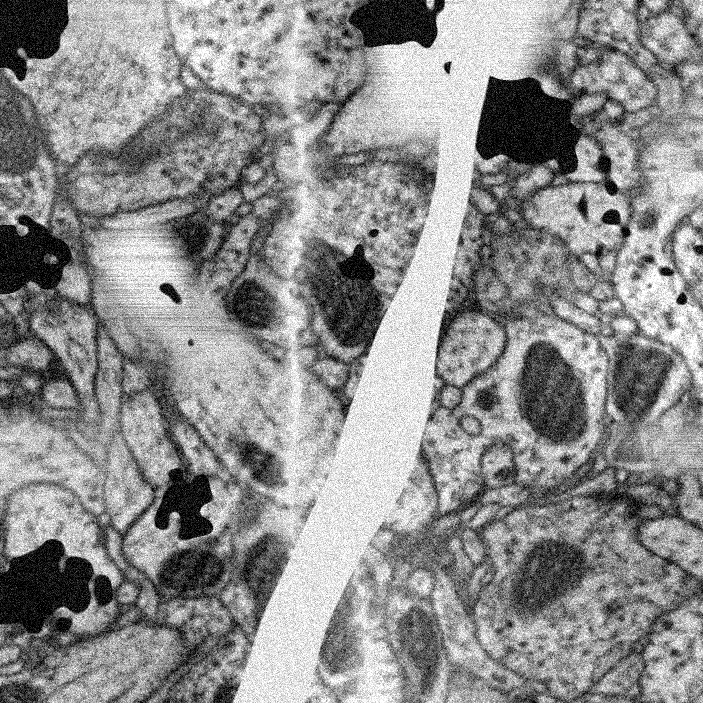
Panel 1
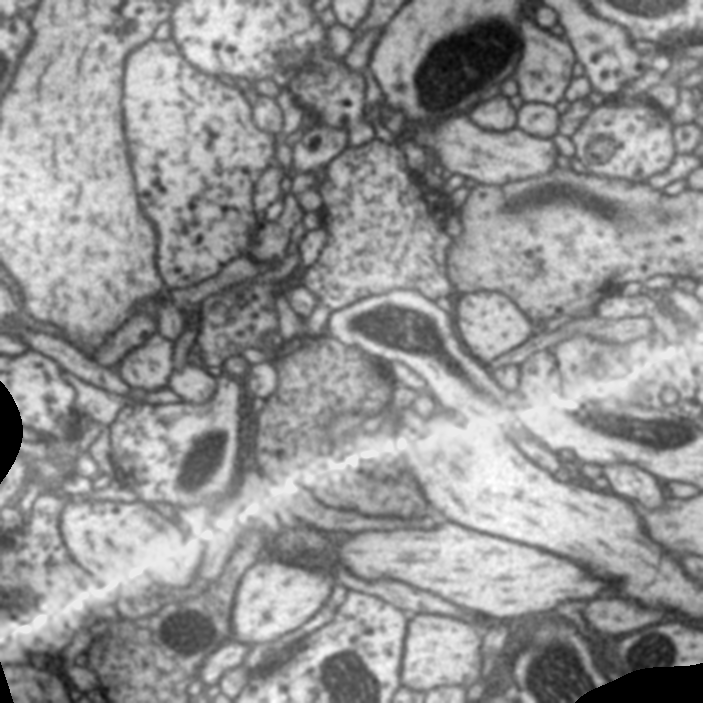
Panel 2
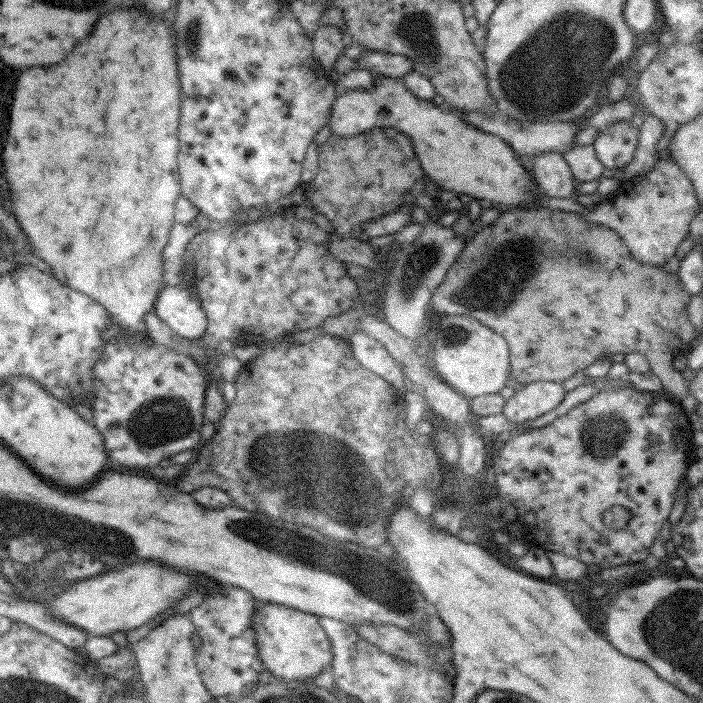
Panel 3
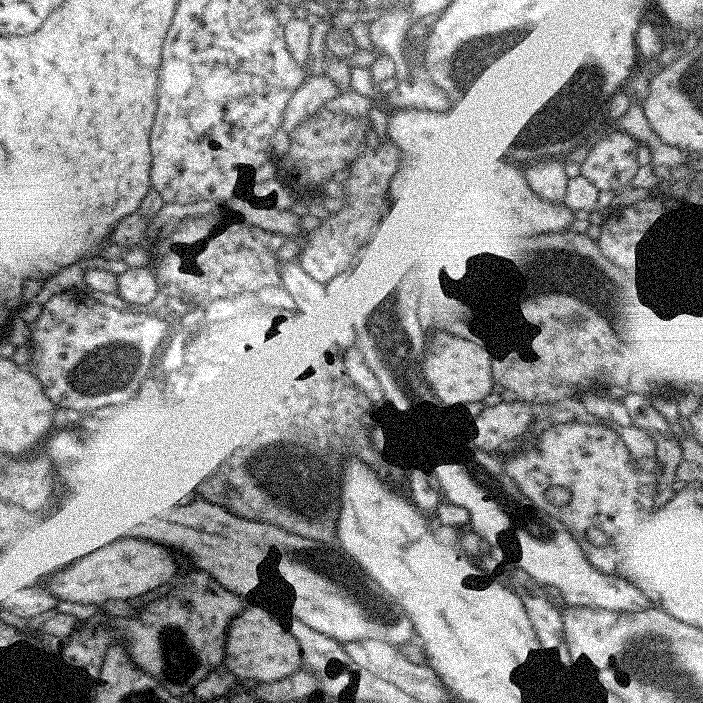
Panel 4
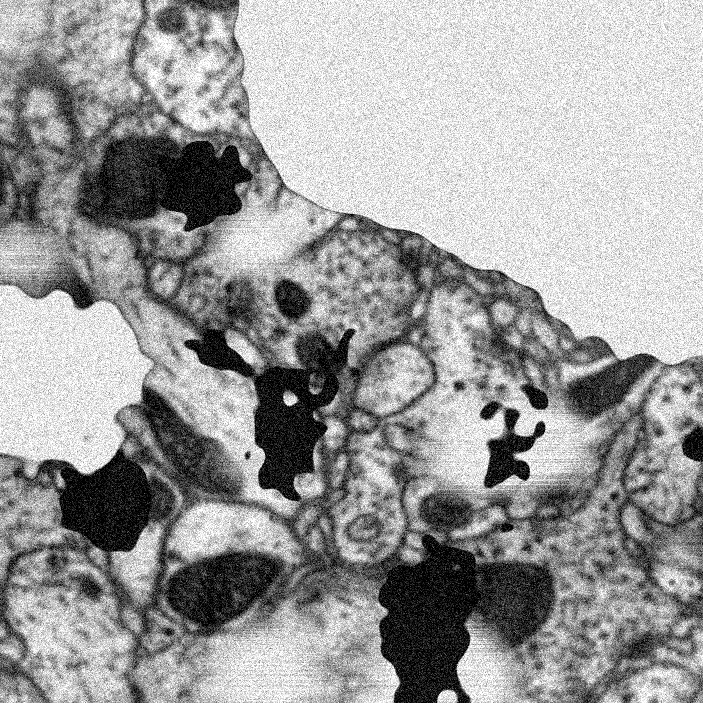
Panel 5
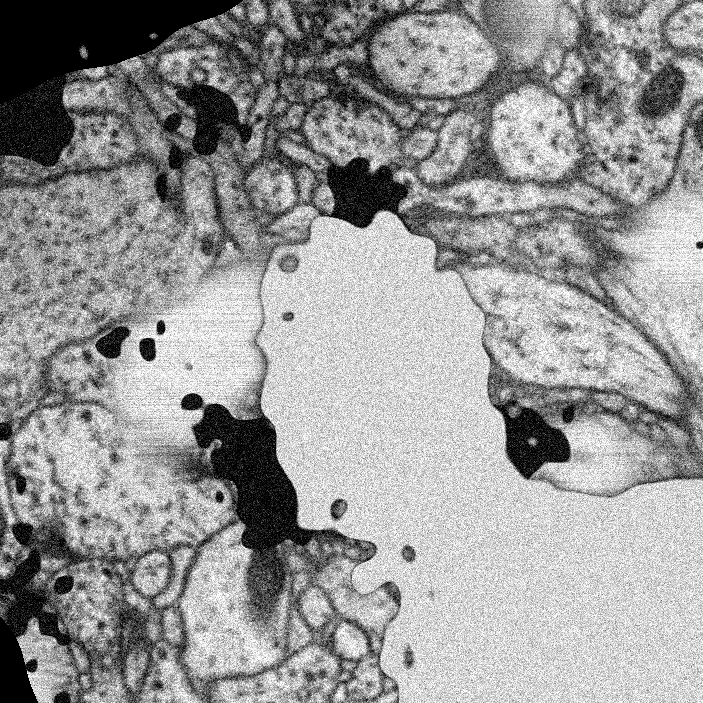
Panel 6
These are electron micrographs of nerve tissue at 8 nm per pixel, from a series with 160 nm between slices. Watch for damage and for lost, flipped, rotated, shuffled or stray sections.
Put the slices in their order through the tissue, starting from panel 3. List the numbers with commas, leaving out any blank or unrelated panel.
3, 4, 2, 6, 1, 5

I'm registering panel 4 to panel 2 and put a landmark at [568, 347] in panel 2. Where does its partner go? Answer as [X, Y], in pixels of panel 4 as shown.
[529, 418]

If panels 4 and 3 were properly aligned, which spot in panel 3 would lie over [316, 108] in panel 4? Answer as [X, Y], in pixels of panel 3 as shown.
[352, 134]

